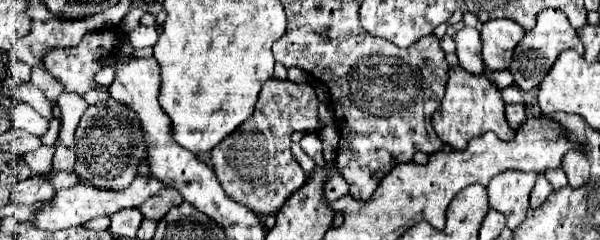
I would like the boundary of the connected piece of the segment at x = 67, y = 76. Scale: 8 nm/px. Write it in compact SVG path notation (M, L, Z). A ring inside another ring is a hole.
M118 26L92 30L74 48L52 48L50 52L46 52L42 62L44 62L44 68L64 86L64 92L74 92L78 96L84 96L88 90L96 88L94 76L102 68L102 64L100 64L102 56L104 54L112 54L120 46L122 40L124 40L124 34L120 32Z

